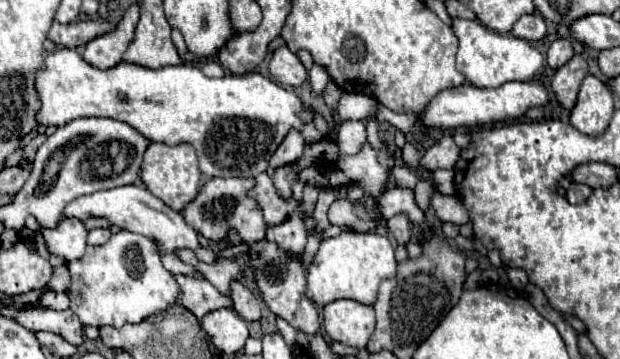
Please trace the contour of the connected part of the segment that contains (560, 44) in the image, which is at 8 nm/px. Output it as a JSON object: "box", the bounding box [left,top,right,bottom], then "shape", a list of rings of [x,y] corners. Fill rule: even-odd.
{"box":[547,40,573,70],"shape":[[[555,40],[551,42],[549,46],[549,52],[547,52],[547,62],[549,62],[549,68],[551,70],[557,70],[561,68],[563,64],[567,64],[573,56],[573,48],[571,48],[571,42],[569,40]]]}

